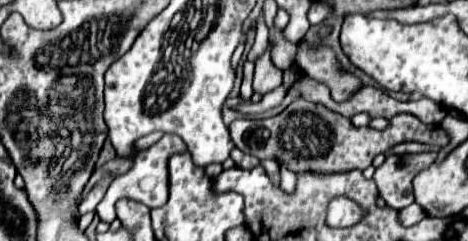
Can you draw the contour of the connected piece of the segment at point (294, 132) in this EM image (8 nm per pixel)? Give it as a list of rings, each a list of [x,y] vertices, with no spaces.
[[[294,101],[280,115],[270,119],[236,119],[228,125],[234,145],[258,159],[282,161],[290,171],[320,171],[320,173],[340,173],[352,169],[366,169],[378,153],[384,153],[396,143],[402,141],[422,141],[446,147],[450,137],[442,131],[440,125],[426,125],[410,113],[394,115],[386,129],[376,131],[370,127],[354,127],[350,119],[316,105],[312,101]]]

